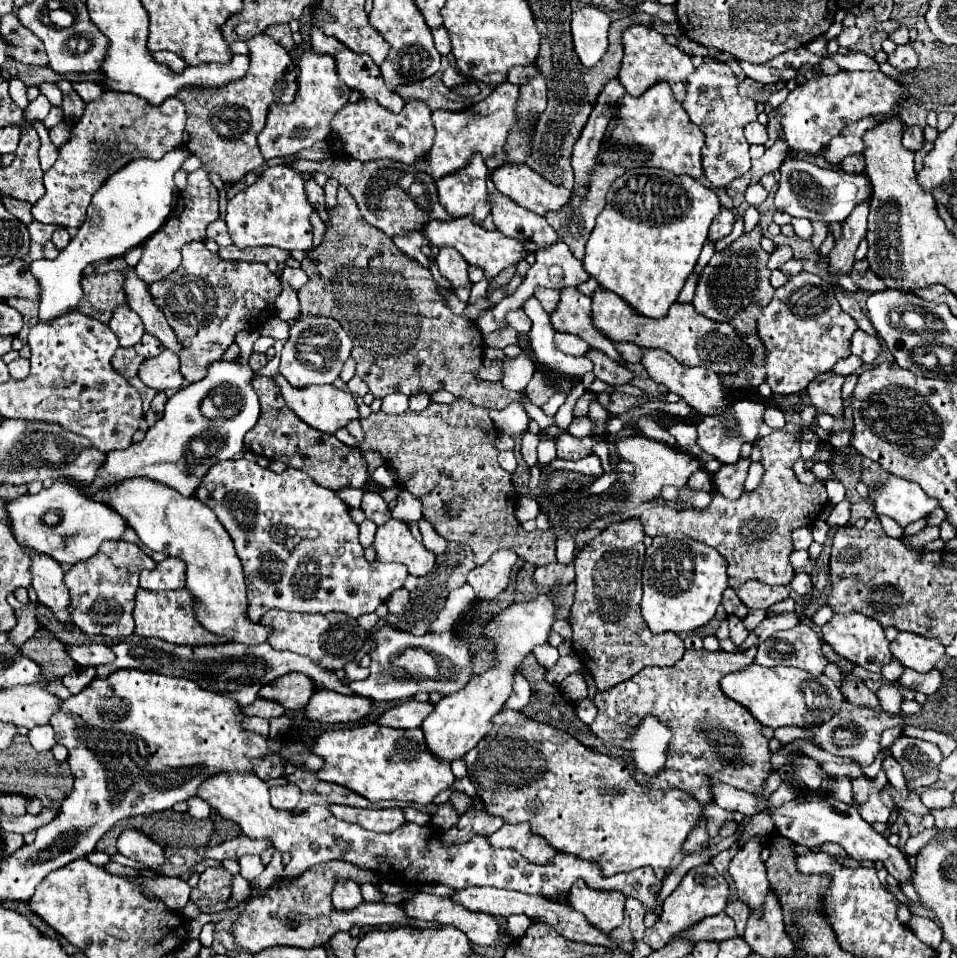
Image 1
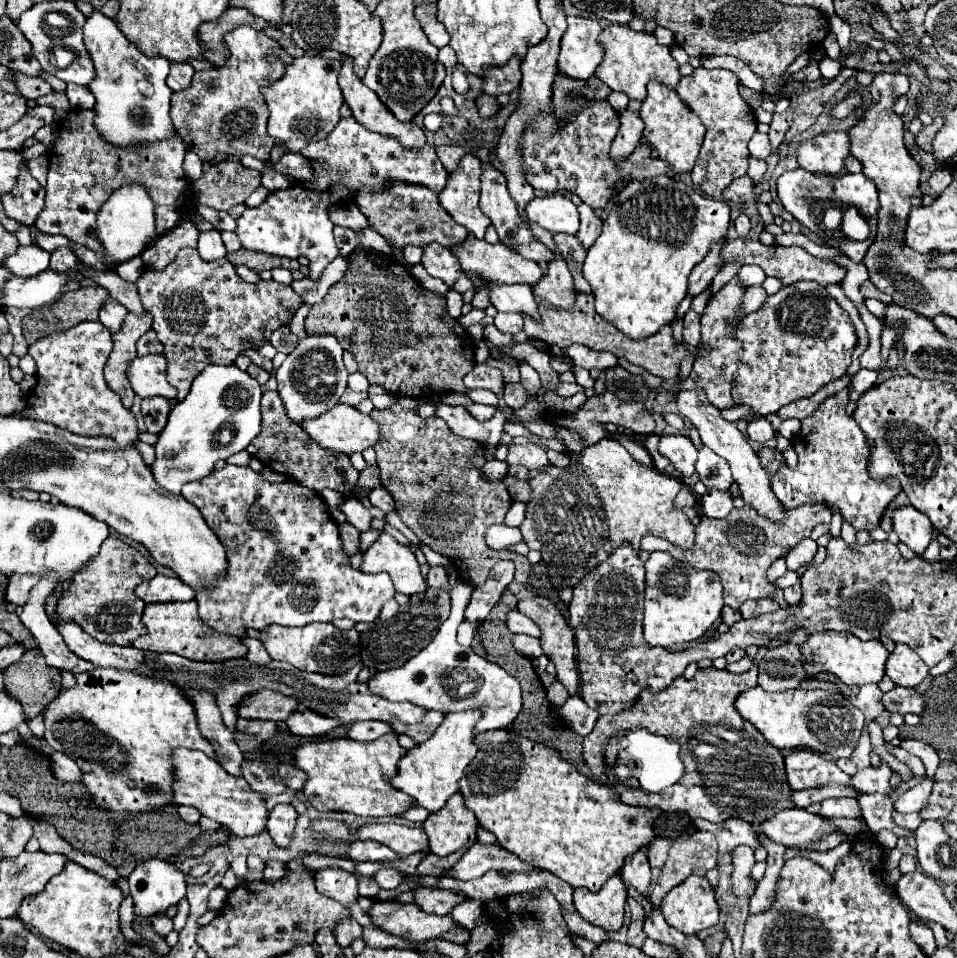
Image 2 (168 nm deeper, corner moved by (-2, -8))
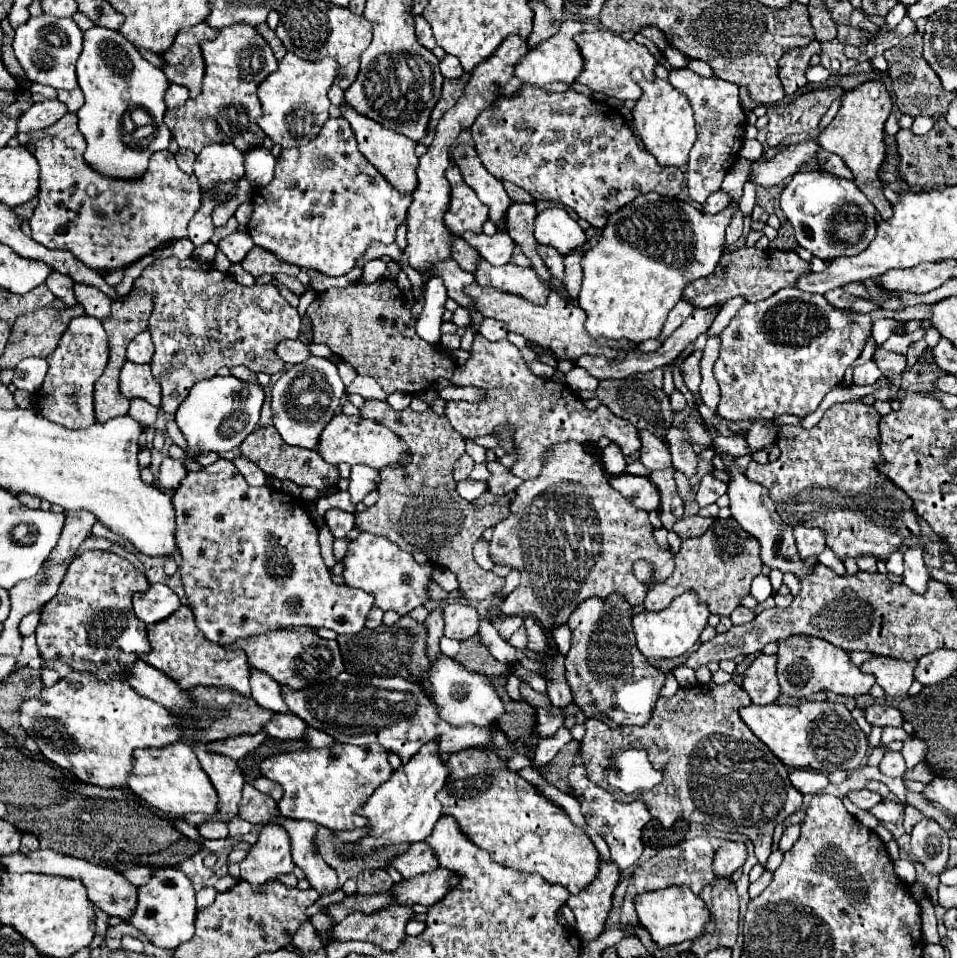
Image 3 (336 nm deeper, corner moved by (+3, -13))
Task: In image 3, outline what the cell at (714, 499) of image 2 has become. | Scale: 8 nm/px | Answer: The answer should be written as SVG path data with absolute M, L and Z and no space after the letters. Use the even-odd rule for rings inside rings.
M698 514L682 516L682 518L674 524L674 532L678 532L680 538L684 538L684 536L700 536L700 534L704 534L704 530L708 530L712 524L714 524L714 518L710 518L710 516L698 516Z

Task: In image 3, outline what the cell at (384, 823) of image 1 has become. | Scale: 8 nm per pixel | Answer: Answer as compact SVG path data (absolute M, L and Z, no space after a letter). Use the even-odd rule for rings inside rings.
M414 842L410 844L410 850L404 854L398 854L390 862L404 878L414 878L418 874L430 872L438 868L438 860L432 852L432 848L426 842Z

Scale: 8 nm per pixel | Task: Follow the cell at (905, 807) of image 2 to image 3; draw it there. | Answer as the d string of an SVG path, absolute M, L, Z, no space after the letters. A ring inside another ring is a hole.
M884 798L880 804L876 804L876 806L870 810L870 814L874 814L880 822L898 822L898 820L902 820L902 816L904 816L904 808L906 808L904 804Z

